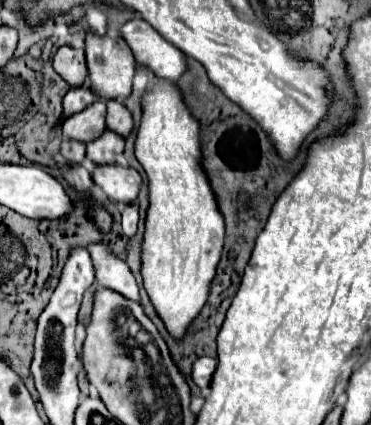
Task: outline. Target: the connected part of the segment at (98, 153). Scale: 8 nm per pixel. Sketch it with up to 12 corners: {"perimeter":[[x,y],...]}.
{"perimeter":[[105,128],[87,144],[87,158],[97,164],[115,162],[125,138]]}

